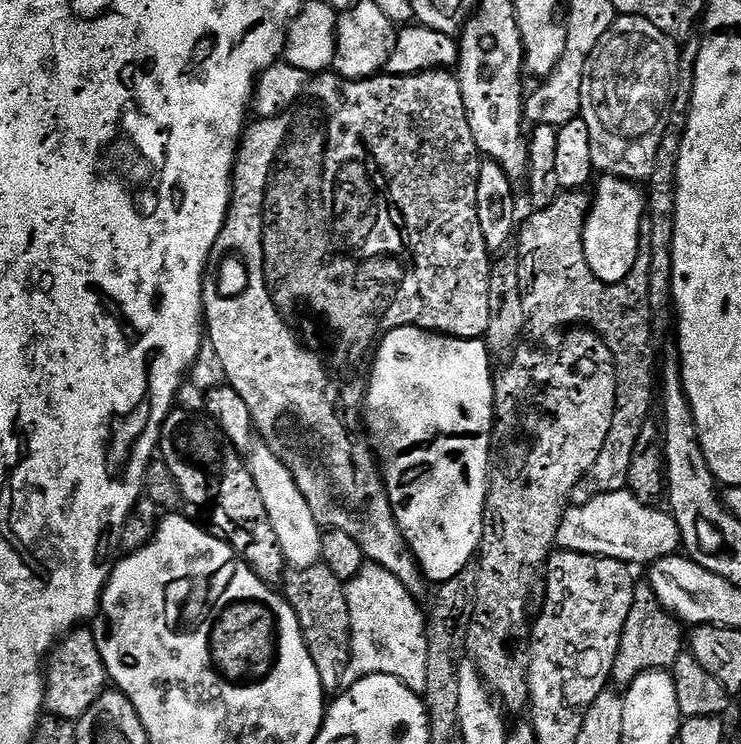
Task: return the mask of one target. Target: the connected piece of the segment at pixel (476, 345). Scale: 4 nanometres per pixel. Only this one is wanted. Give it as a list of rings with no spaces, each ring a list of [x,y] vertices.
[[[395,328],[380,337],[370,364],[362,419],[372,451],[382,465],[394,518],[425,577],[432,582],[454,578],[454,574],[469,567],[484,537],[484,504],[488,501],[492,426],[496,418],[492,363],[483,339],[460,340],[426,328]]]

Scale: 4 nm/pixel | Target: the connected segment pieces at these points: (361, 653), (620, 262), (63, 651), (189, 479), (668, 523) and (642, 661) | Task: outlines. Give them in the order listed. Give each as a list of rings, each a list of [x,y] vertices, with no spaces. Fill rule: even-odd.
[[[368,562],[362,570],[350,581],[347,581],[344,589],[346,602],[350,610],[350,626],[352,627],[352,659],[351,671],[356,674],[386,674],[398,678],[410,690],[423,693],[426,686],[426,670],[428,669],[428,629],[426,616],[418,605],[417,597],[411,596],[382,566]]]
[[[606,175],[599,179],[595,181],[596,193],[591,193],[588,216],[584,219],[584,253],[590,270],[594,270],[594,278],[617,284],[634,270],[640,256],[640,227],[643,229],[646,224],[646,196],[641,185],[631,180]]]
[[[77,626],[53,647],[46,664],[44,702],[53,717],[73,722],[80,719],[94,702],[101,699],[104,684],[109,683],[108,671],[104,668],[98,636],[88,626]]]
[[[177,407],[162,426],[158,452],[174,474],[174,480],[183,496],[183,503],[187,507],[196,508],[195,515],[199,523],[213,536],[232,545],[240,557],[252,567],[254,574],[258,574],[260,580],[265,580],[273,586],[279,585],[286,575],[286,561],[282,554],[282,546],[278,546],[278,534],[274,534],[274,526],[270,526],[266,502],[262,502],[262,494],[258,494],[258,486],[252,477],[249,461],[225,438],[224,431],[211,419]]]
[[[627,490],[602,494],[585,504],[565,508],[556,535],[557,549],[621,560],[629,566],[651,566],[663,556],[677,555],[680,547],[680,531],[672,515],[663,507],[638,502]]]
[[[647,582],[637,583],[630,614],[624,623],[618,654],[614,658],[611,683],[617,689],[627,690],[643,672],[670,670],[686,648],[686,632],[681,621],[656,600],[654,590]]]

